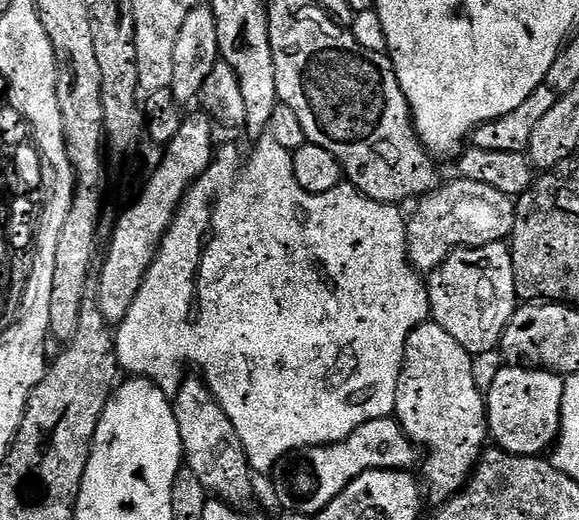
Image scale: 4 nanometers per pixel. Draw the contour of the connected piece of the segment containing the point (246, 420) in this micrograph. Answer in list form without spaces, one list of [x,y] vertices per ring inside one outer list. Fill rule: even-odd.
[[[261,136],[255,139],[252,158],[248,158],[240,166],[240,150],[236,146],[224,146],[215,151],[212,162],[206,172],[188,190],[176,219],[168,234],[160,242],[156,258],[142,280],[142,288],[138,288],[138,296],[134,296],[134,304],[130,304],[130,312],[126,312],[126,320],[115,327],[116,355],[120,361],[121,371],[125,375],[138,378],[151,378],[156,385],[163,388],[165,394],[175,395],[176,389],[186,377],[187,366],[197,366],[210,392],[222,404],[222,412],[230,416],[234,424],[234,432],[238,432],[238,440],[242,440],[242,448],[248,457],[248,464],[253,468],[261,466],[265,472],[276,469],[277,462],[287,454],[296,450],[304,450],[308,446],[328,446],[332,442],[342,440],[354,432],[362,424],[370,420],[389,417],[396,408],[396,393],[400,369],[404,363],[406,340],[414,328],[429,321],[432,309],[428,299],[428,287],[421,271],[410,261],[408,249],[408,224],[406,214],[396,204],[379,202],[368,198],[351,184],[341,184],[325,194],[311,194],[298,184],[298,176],[294,176],[292,151],[282,148],[278,140]],[[252,170],[252,211],[248,215],[236,214],[228,218],[224,226],[220,223],[220,209],[224,206],[224,193],[236,190],[248,178]]]

